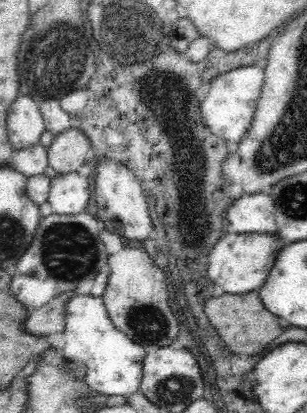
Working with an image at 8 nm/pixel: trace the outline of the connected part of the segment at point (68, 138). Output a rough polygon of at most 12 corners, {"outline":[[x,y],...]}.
{"outline":[[69,128],[46,148],[48,166],[77,172],[91,158],[90,139]]}

